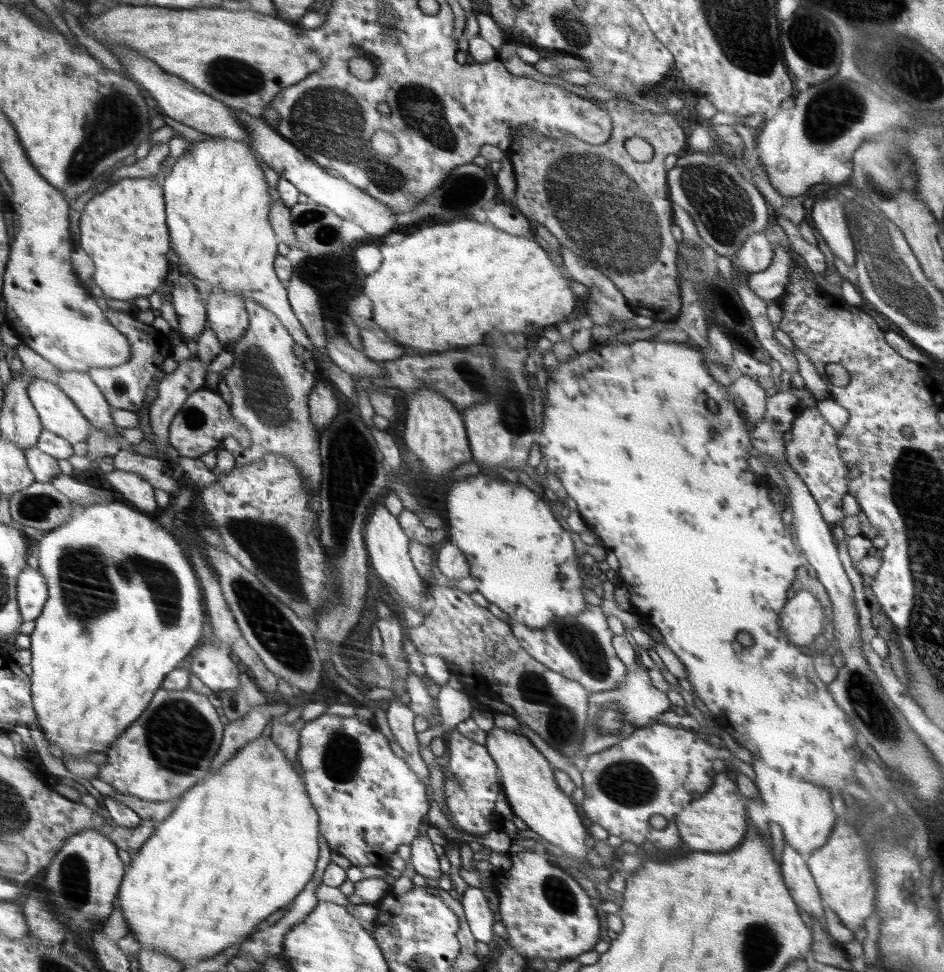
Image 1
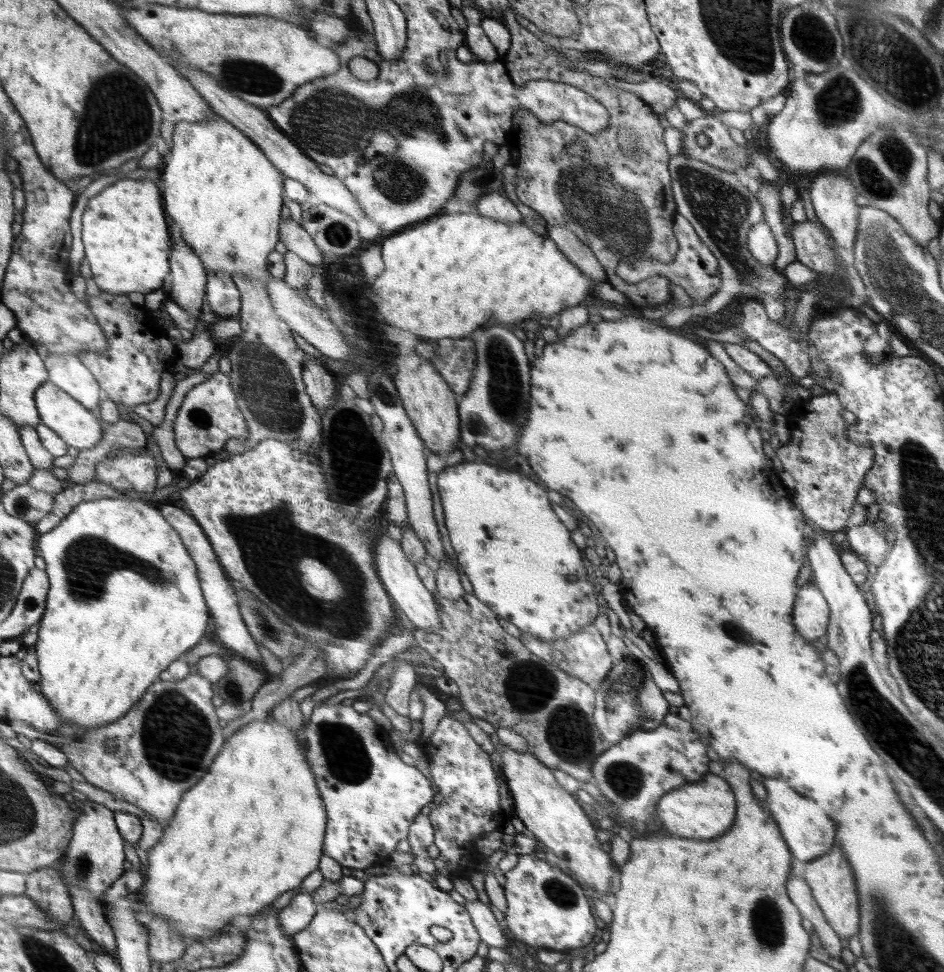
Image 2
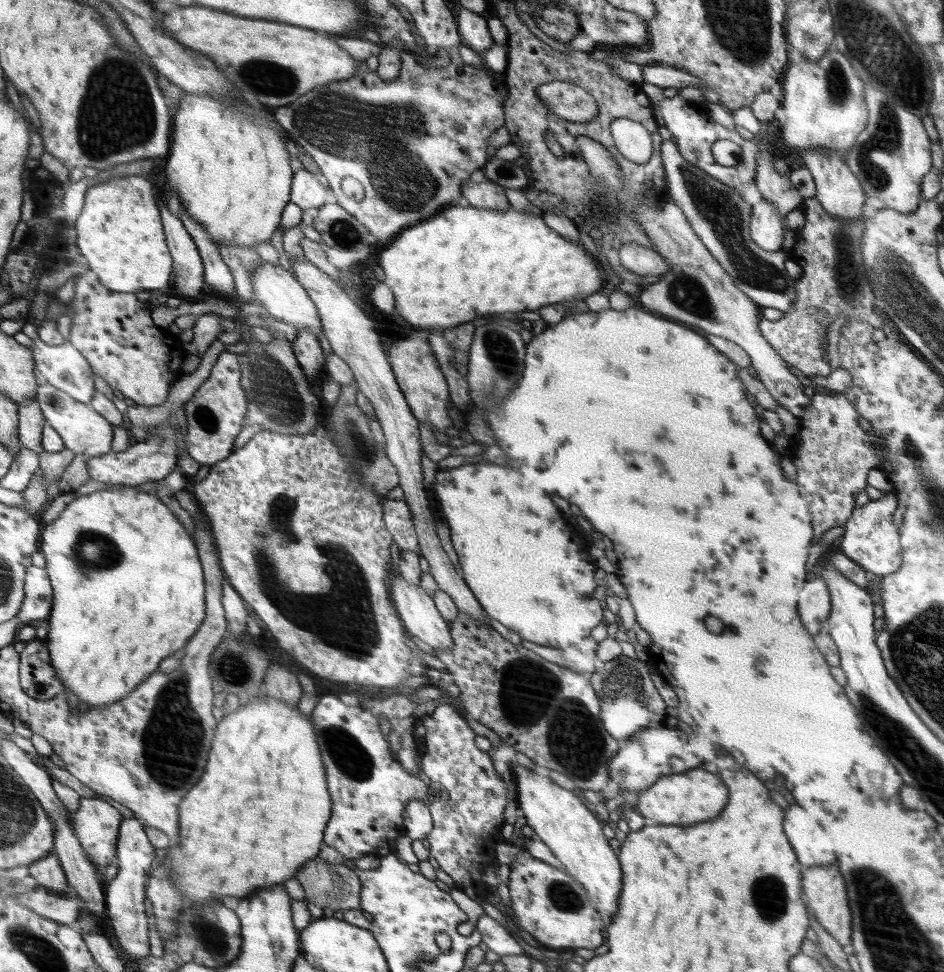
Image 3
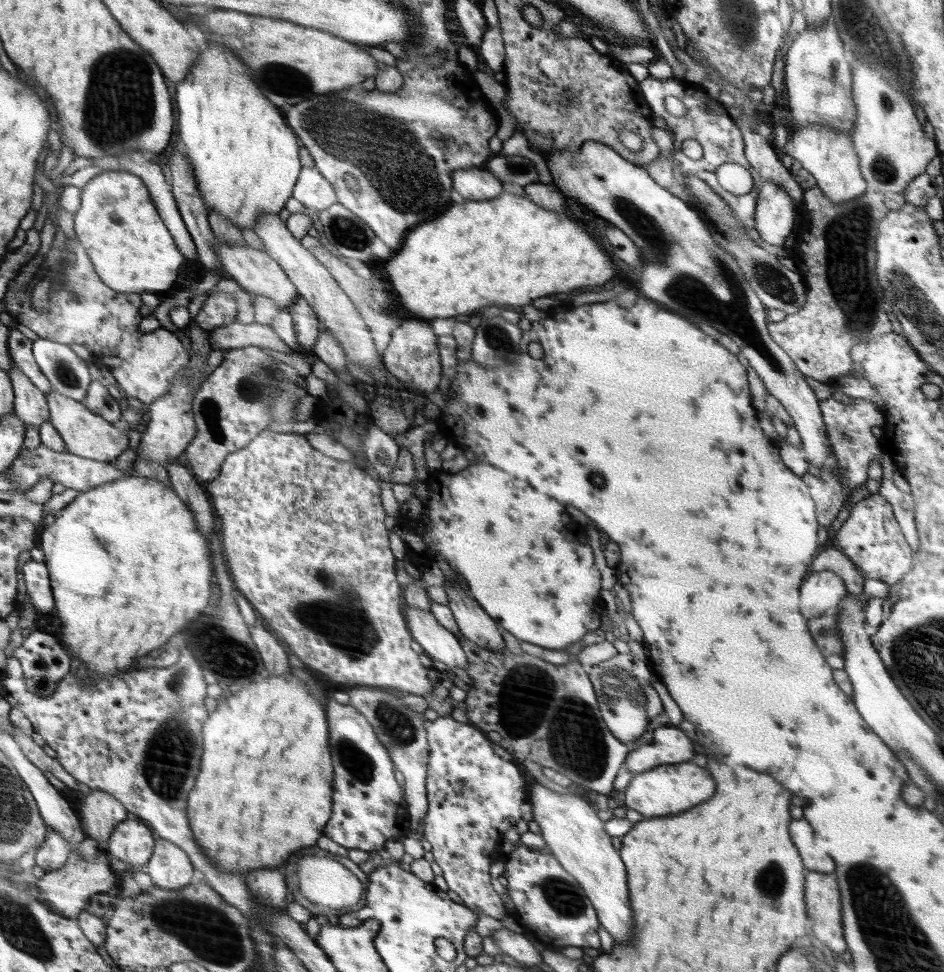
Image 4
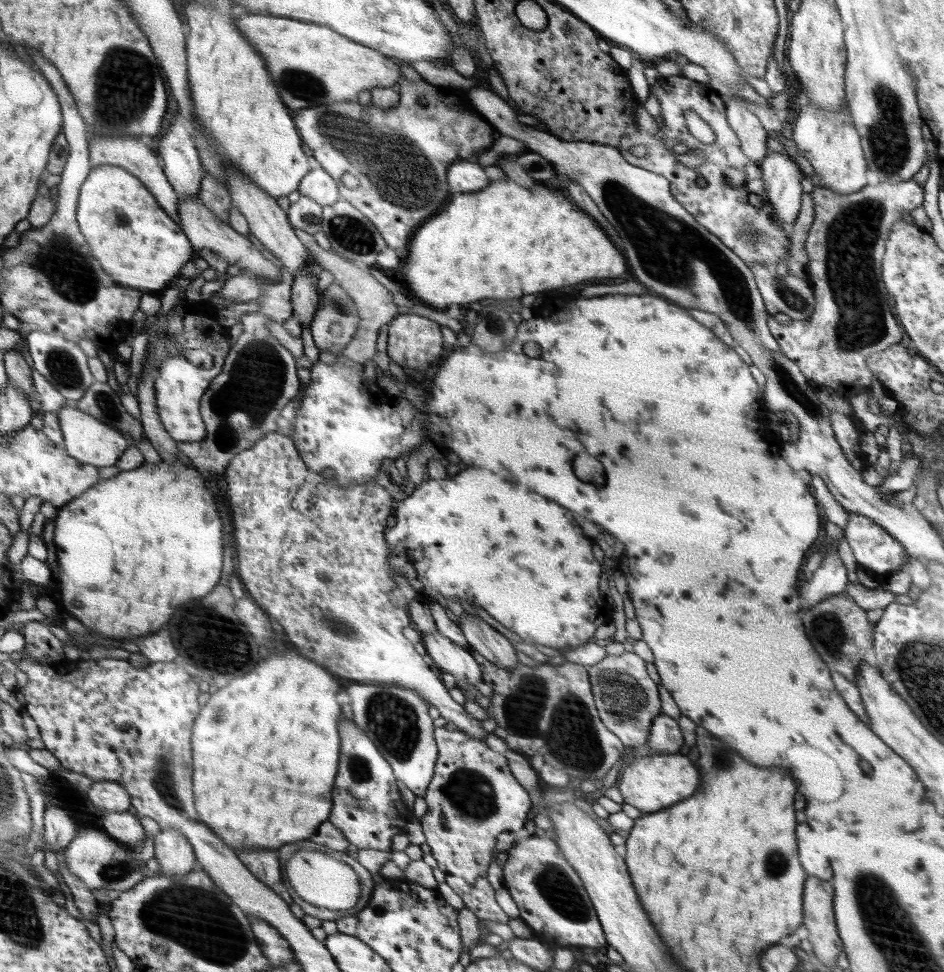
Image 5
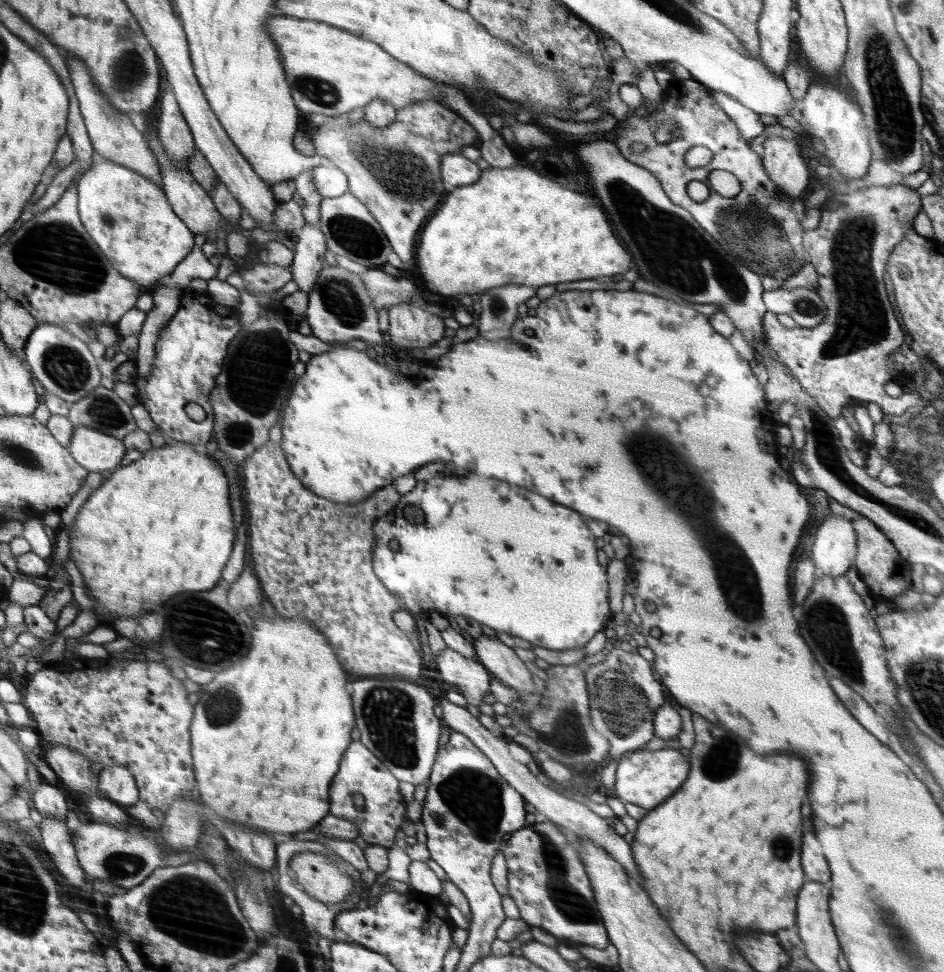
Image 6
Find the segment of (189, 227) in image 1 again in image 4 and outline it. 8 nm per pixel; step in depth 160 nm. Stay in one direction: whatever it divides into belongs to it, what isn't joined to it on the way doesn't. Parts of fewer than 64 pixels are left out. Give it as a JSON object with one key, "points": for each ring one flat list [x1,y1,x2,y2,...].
{"points":[[208,42,206,50,200,50,200,56,195,59,193,67,189,70,186,78,176,85,176,106,178,106,179,134,180,142,184,145,183,153,192,165,194,176,197,182,198,192,201,194,205,207,208,211,213,210,219,212,222,216,227,216,227,219,232,222,232,225,238,229,254,229,256,220,264,212,278,214,284,206,286,200,294,196,292,190,295,190,295,184,299,180,298,174,303,170,302,164,298,162,298,138,297,133,287,124,287,119,284,117,283,109,275,105,272,101,266,100,264,95,256,88,256,84,250,78,250,68,247,68,246,63,238,58,234,58,232,54,228,54,217,42]]}

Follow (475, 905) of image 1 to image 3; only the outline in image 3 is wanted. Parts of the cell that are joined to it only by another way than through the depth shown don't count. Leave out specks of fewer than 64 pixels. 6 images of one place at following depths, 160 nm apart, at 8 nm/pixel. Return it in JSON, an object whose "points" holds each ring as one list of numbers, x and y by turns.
{"points":[[486,913,479,916,476,929,478,932,483,933,484,944,487,944,492,952,499,953,500,955,525,954,512,934,504,929,494,918,486,915]]}

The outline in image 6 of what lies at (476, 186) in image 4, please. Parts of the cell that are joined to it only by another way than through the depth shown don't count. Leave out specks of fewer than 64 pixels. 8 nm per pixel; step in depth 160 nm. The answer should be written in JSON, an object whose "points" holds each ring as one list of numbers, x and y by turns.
{"points":[[462,153,447,154,442,158,444,188,449,192,459,186,476,182,480,178,481,171,474,161,470,161]]}

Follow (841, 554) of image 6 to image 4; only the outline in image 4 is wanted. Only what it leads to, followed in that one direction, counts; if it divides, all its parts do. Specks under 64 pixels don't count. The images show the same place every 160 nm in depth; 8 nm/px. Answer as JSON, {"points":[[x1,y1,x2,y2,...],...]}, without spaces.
{"points":[[831,570,809,573,799,592,799,611,807,619,818,618,842,602,848,594,844,581]]}

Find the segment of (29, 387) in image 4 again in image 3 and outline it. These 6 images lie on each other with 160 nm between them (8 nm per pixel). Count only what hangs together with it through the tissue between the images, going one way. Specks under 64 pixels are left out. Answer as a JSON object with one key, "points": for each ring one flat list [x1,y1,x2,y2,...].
{"points":[[35,397,23,400,19,407,18,438,21,446,40,454,43,451,41,434,45,425,39,402]]}

